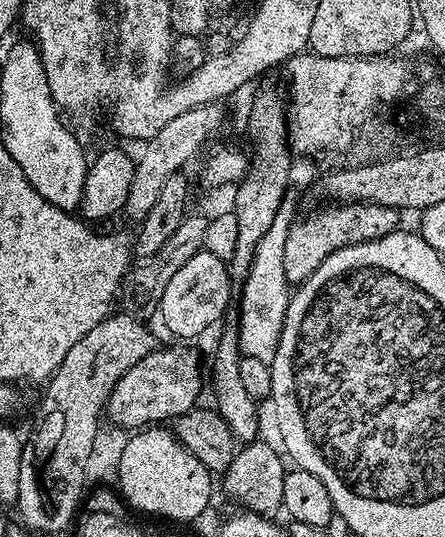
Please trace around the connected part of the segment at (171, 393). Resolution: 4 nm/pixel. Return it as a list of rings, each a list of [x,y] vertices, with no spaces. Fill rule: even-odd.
[[[158,347],[148,353],[139,363],[132,365],[129,370],[117,380],[107,402],[107,417],[117,425],[122,425],[128,431],[137,431],[142,427],[152,426],[154,423],[165,423],[176,419],[188,409],[198,404],[197,396],[201,393],[201,365],[193,353],[184,353],[181,349],[164,349]]]

